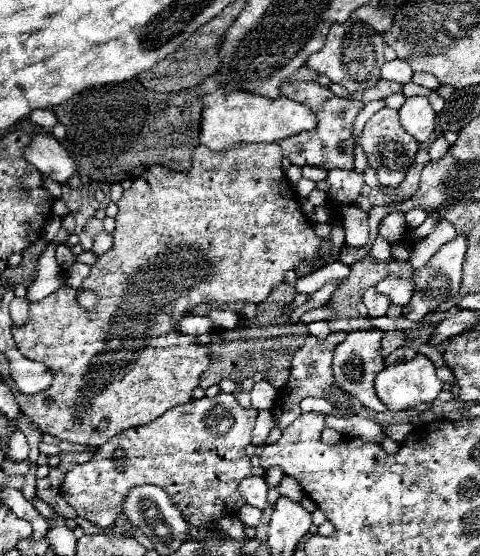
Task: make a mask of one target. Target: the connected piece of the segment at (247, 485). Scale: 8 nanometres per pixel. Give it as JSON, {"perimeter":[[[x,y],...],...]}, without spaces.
{"perimeter":[[[247,477],[241,481],[239,485],[247,505],[253,505],[253,507],[259,507],[259,509],[267,509],[269,507],[269,499],[267,499],[267,483],[265,483],[265,477]]]}

